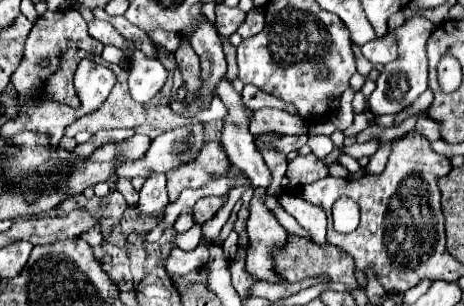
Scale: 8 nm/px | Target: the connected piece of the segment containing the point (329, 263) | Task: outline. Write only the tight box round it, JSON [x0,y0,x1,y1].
[273,236,357,290]

